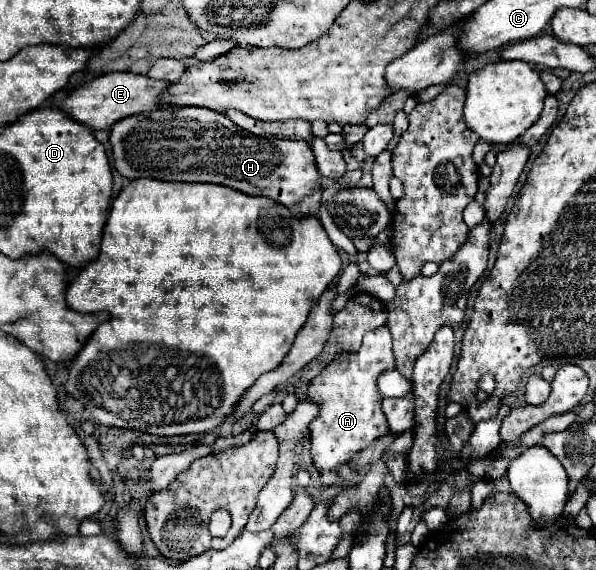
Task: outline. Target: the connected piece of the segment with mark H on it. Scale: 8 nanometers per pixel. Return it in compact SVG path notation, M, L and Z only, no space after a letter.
M155 109L151 113L121 119L111 129L113 163L115 169L127 179L161 179L161 181L183 181L183 183L217 183L237 189L245 195L263 195L285 205L293 215L315 215L321 207L321 175L315 165L311 145L307 141L291 139L263 139L251 133L239 133L237 125L223 115L209 109Z

